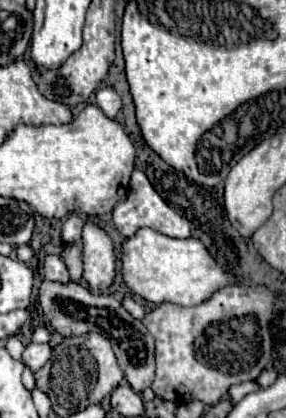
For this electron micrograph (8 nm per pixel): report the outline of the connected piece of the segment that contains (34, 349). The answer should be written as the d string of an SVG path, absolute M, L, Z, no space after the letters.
M27 344L25 352L23 352L23 362L37 372L51 356L51 346L49 344Z

